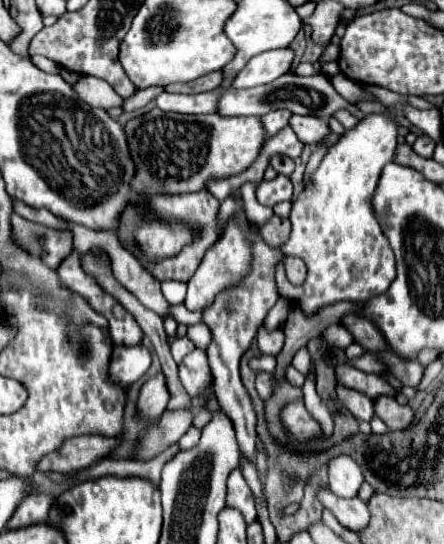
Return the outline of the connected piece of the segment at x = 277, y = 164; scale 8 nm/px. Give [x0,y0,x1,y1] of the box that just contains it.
[271,156,295,176]

